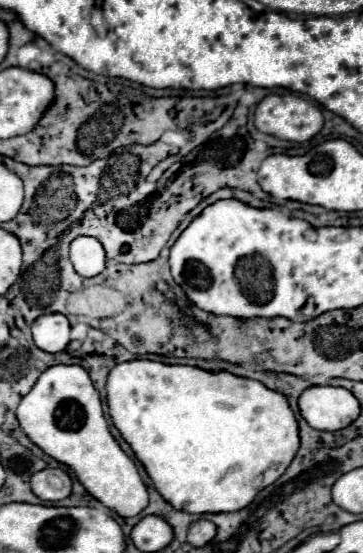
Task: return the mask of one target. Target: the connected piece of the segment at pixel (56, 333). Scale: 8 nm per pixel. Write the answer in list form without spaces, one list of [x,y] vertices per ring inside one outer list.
[[[61,313],[41,315],[31,325],[31,333],[33,333],[35,345],[39,349],[47,351],[47,353],[59,353],[59,351],[63,351],[67,347],[67,343],[71,341],[69,331],[71,331],[69,321]]]

